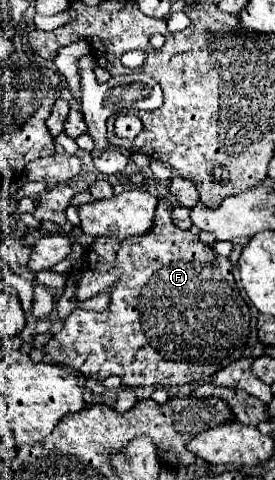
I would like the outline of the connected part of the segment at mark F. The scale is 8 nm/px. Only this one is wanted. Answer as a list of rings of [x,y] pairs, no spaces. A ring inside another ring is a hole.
[[[158,201],[154,227],[146,235],[122,241],[112,237],[94,239],[82,263],[82,279],[76,287],[76,299],[84,301],[108,291],[112,285],[110,307],[106,313],[76,307],[66,317],[64,329],[46,345],[46,355],[50,355],[52,361],[100,381],[118,375],[126,387],[174,387],[208,377],[240,357],[250,333],[250,311],[236,287],[232,263],[226,257],[216,255],[198,239],[198,235],[178,229],[170,221],[170,211],[170,203]]]

